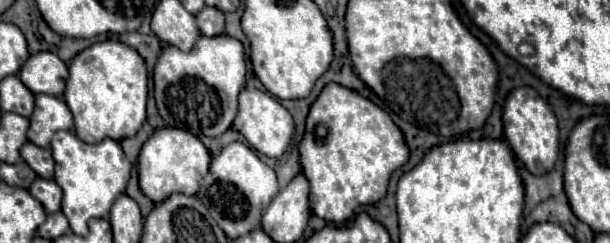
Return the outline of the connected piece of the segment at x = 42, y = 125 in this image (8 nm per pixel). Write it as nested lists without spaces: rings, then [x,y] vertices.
[[[48,94],[36,96],[36,106],[30,116],[30,128],[28,128],[30,142],[42,148],[48,148],[54,132],[72,130],[72,128],[74,128],[72,112],[68,110],[64,100]]]

